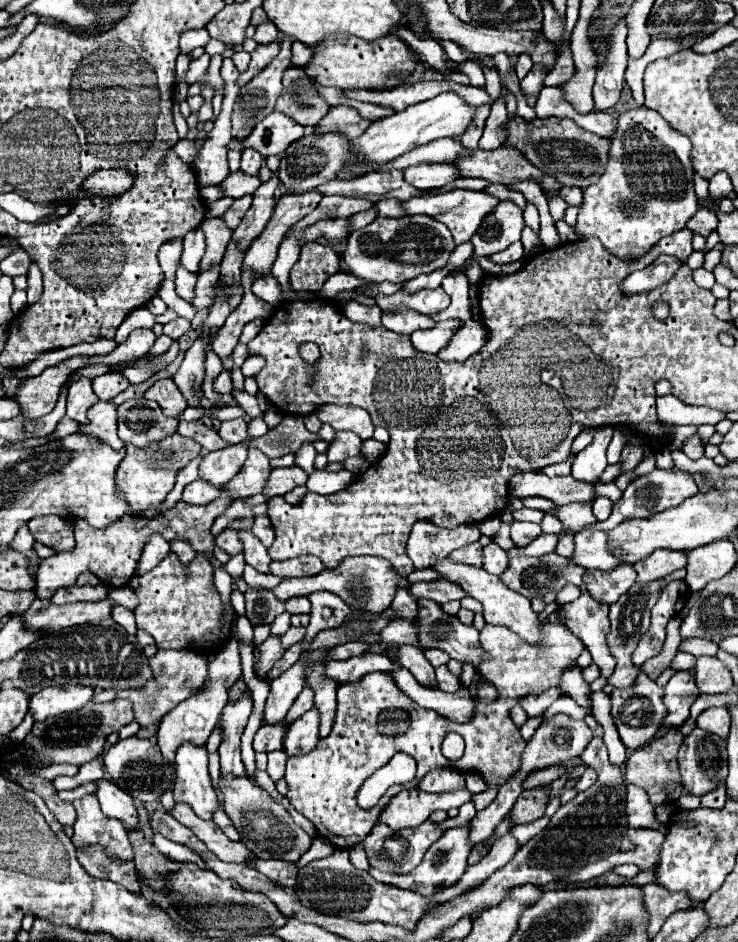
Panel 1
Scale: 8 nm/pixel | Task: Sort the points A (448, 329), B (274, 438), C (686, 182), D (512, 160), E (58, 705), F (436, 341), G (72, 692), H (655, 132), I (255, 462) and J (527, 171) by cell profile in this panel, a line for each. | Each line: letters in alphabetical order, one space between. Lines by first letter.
A F
B
C H
D J
E G
I

